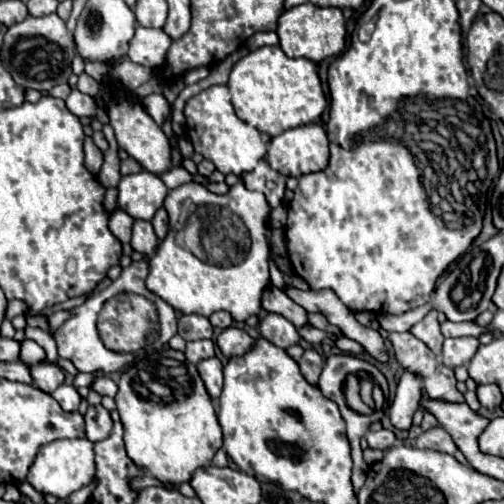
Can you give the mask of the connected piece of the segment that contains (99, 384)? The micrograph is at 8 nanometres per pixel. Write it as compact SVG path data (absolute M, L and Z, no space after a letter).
M101 373L95 375L91 389L97 391L99 395L109 395L109 397L115 397L115 393L117 393L117 385L107 375L101 375Z

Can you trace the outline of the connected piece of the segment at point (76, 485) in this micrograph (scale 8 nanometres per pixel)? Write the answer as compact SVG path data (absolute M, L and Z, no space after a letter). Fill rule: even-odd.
M55 439L39 449L35 461L27 473L27 483L47 495L55 495L59 499L69 497L73 491L89 485L95 475L95 453L93 443L87 439Z

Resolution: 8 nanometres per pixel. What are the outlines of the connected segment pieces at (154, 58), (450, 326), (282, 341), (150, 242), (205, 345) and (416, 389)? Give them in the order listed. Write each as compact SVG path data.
M137 27L133 39L129 41L129 59L137 65L155 69L161 67L171 45L171 37L163 29Z
M453 321L441 323L441 333L443 333L445 337L463 337L463 335L479 337L483 331L493 331L493 325L479 327L479 325L475 325L475 323L453 323Z
M267 313L261 323L259 323L259 333L271 341L273 345L281 347L281 349L287 349L295 343L299 343L299 331L297 327L287 321L283 315L277 315L277 313Z
M135 221L133 223L133 237L131 237L131 247L145 257L151 257L157 249L159 239L155 237L153 225L149 221Z
M199 339L199 341L189 341L187 343L187 349L185 349L185 355L187 355L187 359L191 361L191 363L199 363L199 361L203 361L203 359L207 359L207 357L211 357L213 355L213 341L209 341L209 339Z
M403 373L397 385L395 399L389 409L389 417L395 429L407 431L411 427L411 419L413 419L413 413L419 409L421 395L423 395L423 381L413 373Z

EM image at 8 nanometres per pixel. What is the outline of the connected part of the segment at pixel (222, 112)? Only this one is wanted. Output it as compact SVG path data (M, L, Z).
M213 85L201 91L199 95L191 97L185 105L185 117L187 137L191 139L193 149L205 159L209 159L223 175L233 173L239 177L241 173L251 171L257 165L257 161L261 161L267 153L267 143L263 141L261 131L247 125L235 115L225 85Z

